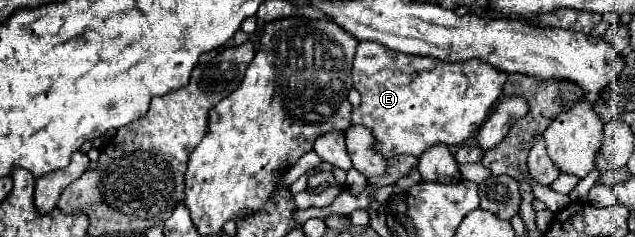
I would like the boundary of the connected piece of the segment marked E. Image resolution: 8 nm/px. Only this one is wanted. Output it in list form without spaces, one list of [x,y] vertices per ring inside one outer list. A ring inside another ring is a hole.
[[[366,41],[358,43],[352,77],[354,77],[354,89],[358,89],[358,93],[362,95],[360,107],[352,111],[352,123],[360,123],[372,129],[376,137],[376,151],[380,151],[386,159],[394,155],[418,157],[422,155],[422,151],[426,151],[426,147],[434,143],[446,143],[446,145],[464,143],[486,121],[490,109],[502,95],[502,85],[506,81],[506,73],[478,59],[470,59],[466,63],[442,63],[438,59],[386,51],[386,47]]]

